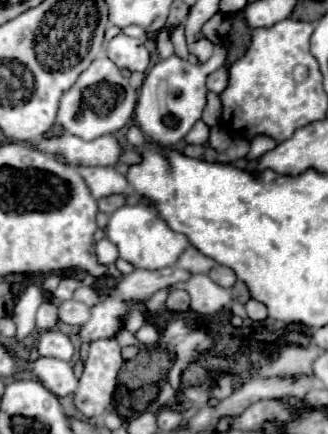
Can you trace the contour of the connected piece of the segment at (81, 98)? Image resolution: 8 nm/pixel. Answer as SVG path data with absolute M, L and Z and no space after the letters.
M97 58L85 72L79 74L75 84L63 92L57 112L57 122L65 132L75 134L83 140L95 140L105 134L113 134L123 128L133 116L137 104L137 92L129 86L127 78L121 76L121 70L109 58Z

